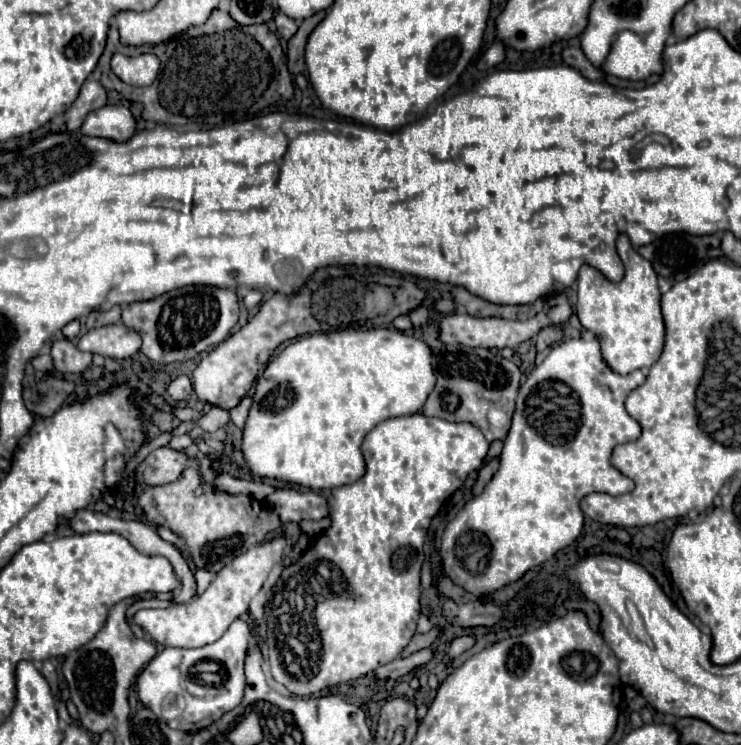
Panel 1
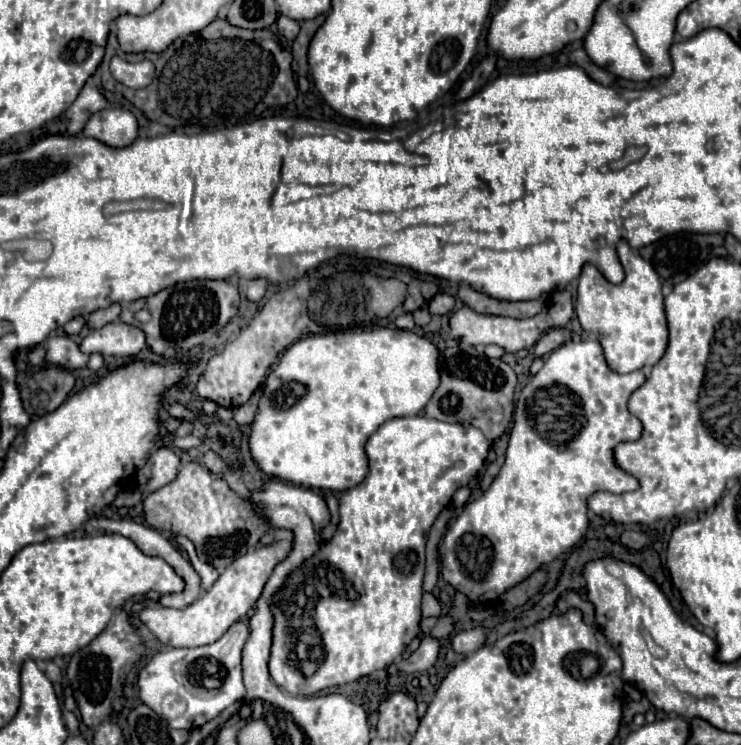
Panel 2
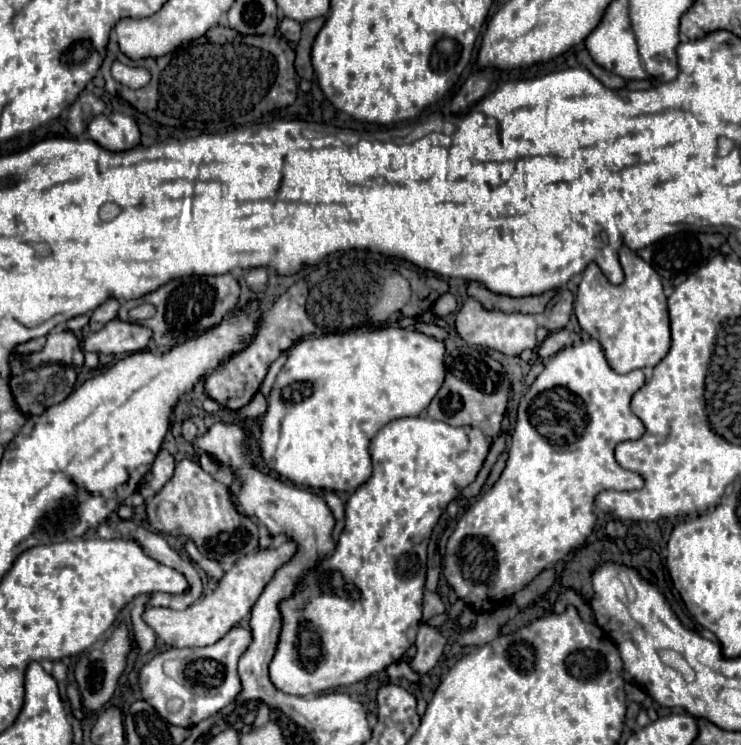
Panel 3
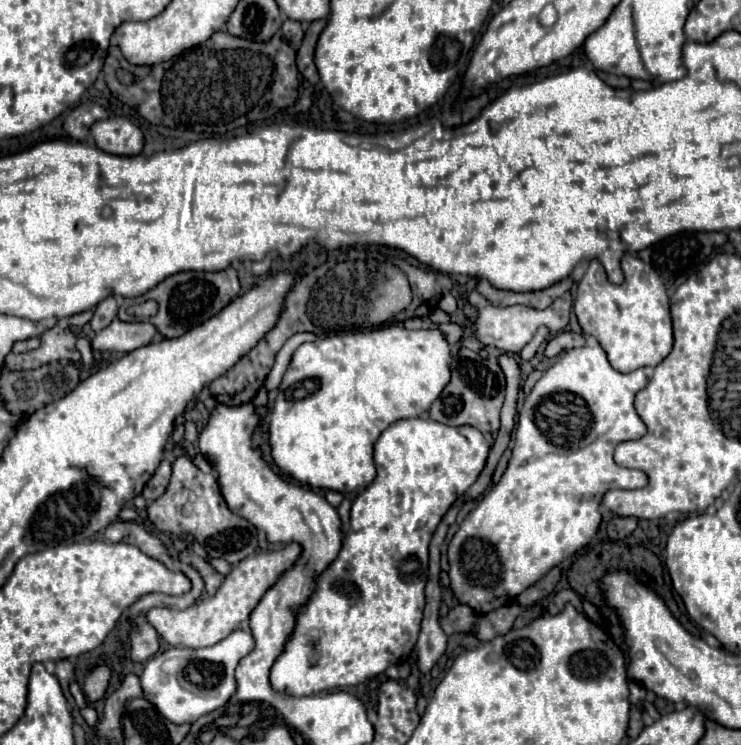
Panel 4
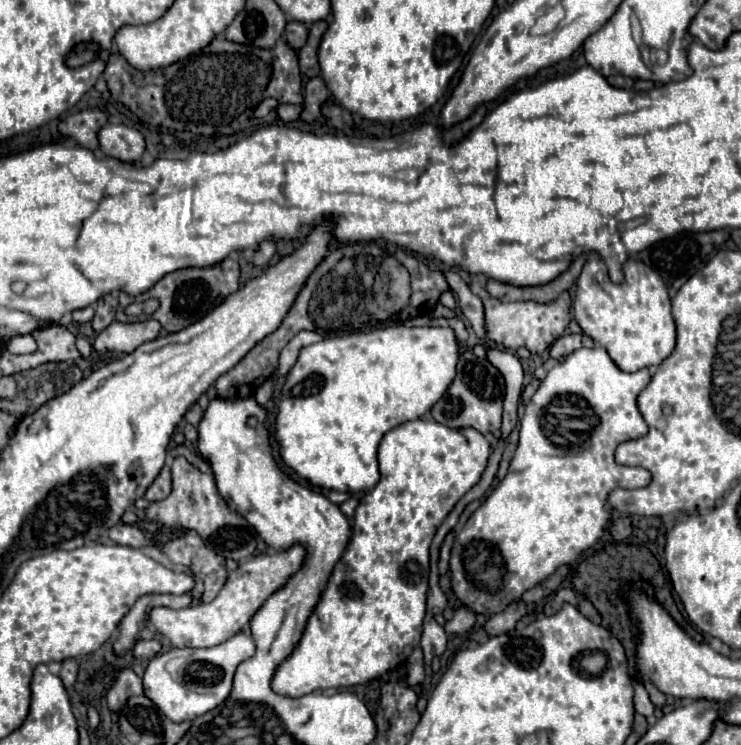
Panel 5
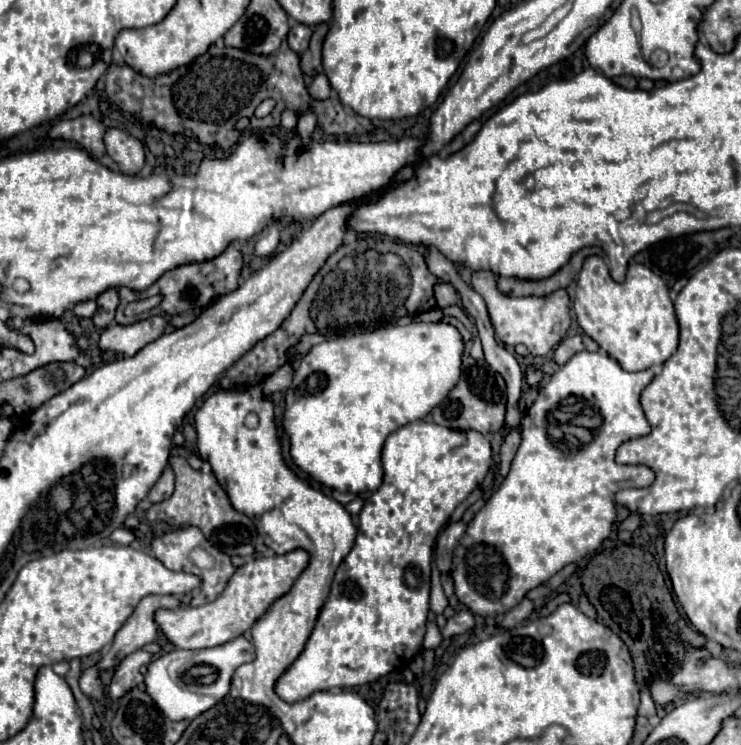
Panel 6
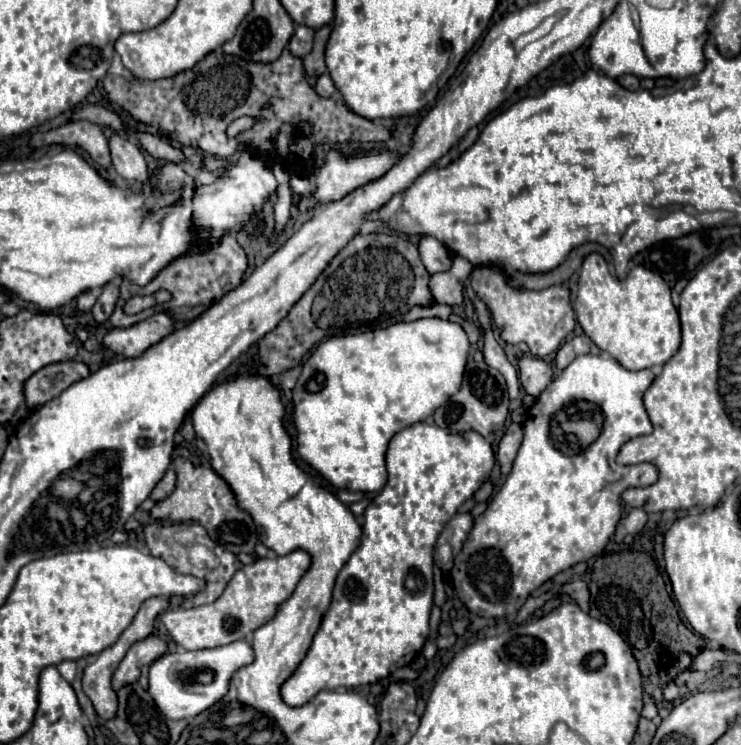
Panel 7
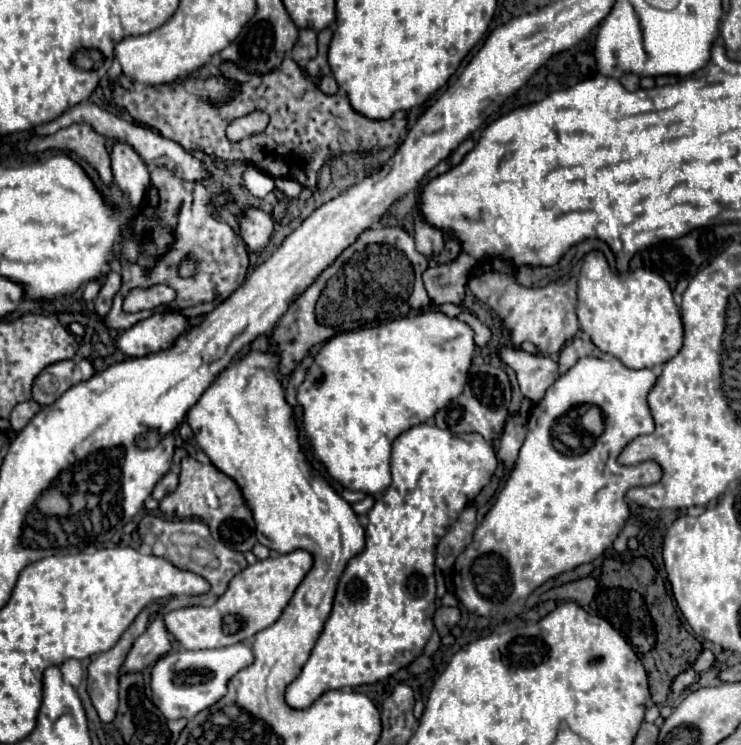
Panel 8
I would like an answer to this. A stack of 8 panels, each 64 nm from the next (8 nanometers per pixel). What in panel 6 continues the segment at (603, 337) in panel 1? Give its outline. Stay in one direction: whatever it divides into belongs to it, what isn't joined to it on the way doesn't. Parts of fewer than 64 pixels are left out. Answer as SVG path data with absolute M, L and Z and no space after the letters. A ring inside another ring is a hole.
M588 256L578 276L574 312L584 334L598 342L598 346L628 372L638 372L654 364L664 364L678 348L678 320L674 314L673 301L668 296L668 286L658 274L654 274L654 271L646 268L644 264L630 264L626 270L626 280L618 284L610 278L608 266L600 256Z

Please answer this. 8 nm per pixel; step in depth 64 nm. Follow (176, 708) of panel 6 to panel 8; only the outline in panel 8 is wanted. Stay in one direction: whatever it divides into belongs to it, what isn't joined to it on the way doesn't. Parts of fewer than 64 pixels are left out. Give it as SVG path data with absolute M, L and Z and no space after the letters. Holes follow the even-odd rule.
M238 642L232 646L224 648L214 648L214 650L198 650L198 652L174 652L162 656L154 668L152 668L152 700L158 706L158 710L164 714L168 720L178 720L178 718L194 718L198 712L210 708L214 702L218 702L226 694L228 680L252 664L254 656L248 644Z

